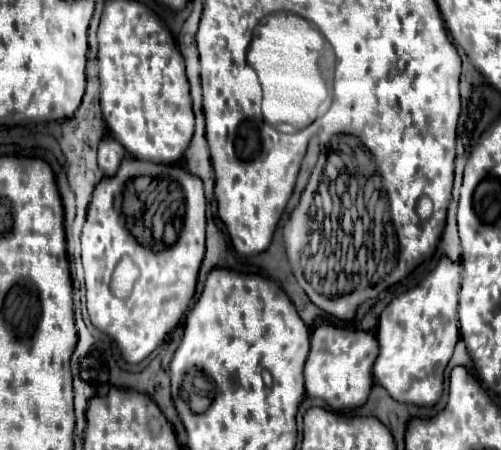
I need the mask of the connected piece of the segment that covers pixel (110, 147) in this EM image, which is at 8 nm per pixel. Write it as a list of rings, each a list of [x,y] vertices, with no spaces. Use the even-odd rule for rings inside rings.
[[[106,136],[98,144],[98,166],[102,168],[104,176],[114,176],[120,166],[120,160],[126,156],[126,148],[118,144],[112,136]]]

